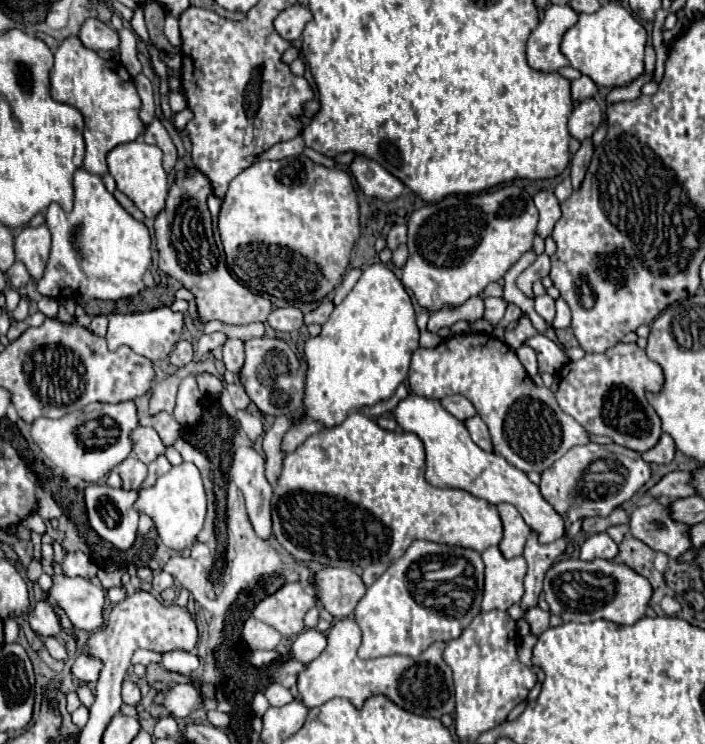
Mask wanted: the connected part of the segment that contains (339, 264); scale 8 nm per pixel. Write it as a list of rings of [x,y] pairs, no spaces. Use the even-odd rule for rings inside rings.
[[[304,154],[276,162],[254,162],[230,182],[218,216],[218,232],[228,268],[248,288],[292,302],[322,300],[340,282],[360,234],[358,200],[352,178],[342,170],[314,164]]]

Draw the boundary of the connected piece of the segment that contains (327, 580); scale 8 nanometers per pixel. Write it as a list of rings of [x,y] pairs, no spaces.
[[[324,568],[316,572],[314,580],[318,586],[316,596],[336,620],[350,616],[366,594],[362,578],[348,568]]]

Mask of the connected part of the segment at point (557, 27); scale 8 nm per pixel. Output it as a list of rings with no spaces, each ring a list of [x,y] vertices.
[[[558,4],[548,6],[542,22],[530,34],[526,50],[528,64],[540,72],[556,72],[558,68],[568,66],[570,62],[560,52],[560,42],[564,32],[572,28],[576,22],[578,12],[574,12],[570,6],[558,6]]]

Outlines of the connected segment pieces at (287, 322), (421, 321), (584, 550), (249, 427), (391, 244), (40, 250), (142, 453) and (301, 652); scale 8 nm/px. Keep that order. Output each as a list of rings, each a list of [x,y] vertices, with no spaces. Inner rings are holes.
[[[286,306],[286,308],[276,308],[268,316],[268,324],[276,332],[294,332],[304,326],[304,314],[296,306]]]
[[[406,288],[406,291],[411,296],[411,300],[416,311],[416,324],[418,324],[418,328],[420,328],[420,330],[424,330],[424,328],[426,328],[426,322],[428,322],[428,318],[430,318],[430,314],[432,314],[432,312],[419,306],[411,290]]]
[[[600,532],[600,534],[590,536],[582,544],[582,548],[580,548],[580,560],[596,560],[596,558],[614,560],[618,552],[620,552],[618,544],[606,532]]]
[[[236,410],[236,416],[234,416],[236,420],[238,420],[238,424],[242,426],[242,430],[248,434],[248,438],[254,442],[260,434],[262,434],[262,420],[258,418],[258,416],[252,416],[250,412],[246,412],[246,410]]]
[[[394,224],[388,232],[388,248],[396,250],[400,244],[406,244],[406,226],[404,224]]]
[[[46,224],[34,228],[24,226],[14,238],[16,258],[26,264],[30,276],[38,280],[44,274],[48,252],[50,252],[50,230]]]
[[[140,426],[136,430],[136,434],[132,434],[132,438],[136,442],[136,446],[134,446],[132,452],[144,464],[150,464],[152,460],[156,460],[158,456],[166,454],[166,450],[168,450],[168,446],[164,446],[162,438],[158,436],[158,432],[154,428],[150,428],[150,426],[146,426],[146,428]]]
[[[312,628],[312,630],[304,630],[296,638],[296,642],[292,646],[292,652],[294,652],[294,658],[296,660],[308,664],[308,662],[316,660],[326,650],[326,644],[328,644],[326,634],[322,634],[320,630],[314,630]]]

